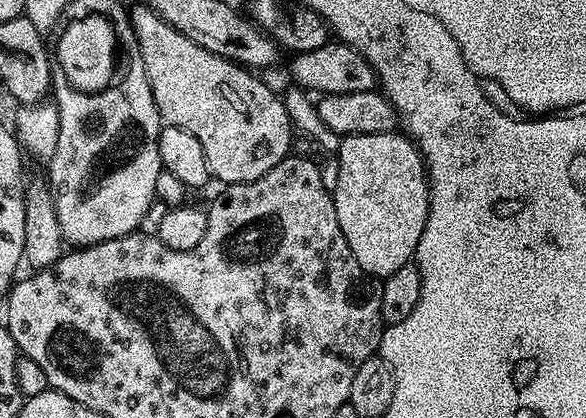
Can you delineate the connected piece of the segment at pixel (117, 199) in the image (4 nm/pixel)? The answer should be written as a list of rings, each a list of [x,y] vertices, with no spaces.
[[[136,56],[123,68],[125,77],[121,77],[121,85],[117,85],[117,89],[109,89],[109,93],[105,93],[105,97],[97,97],[97,101],[93,101],[93,97],[81,97],[81,93],[73,93],[73,89],[68,89],[64,83],[58,84],[55,89],[55,97],[57,93],[55,104],[59,111],[59,144],[55,146],[55,155],[47,163],[47,169],[49,169],[47,181],[53,190],[55,215],[59,217],[61,236],[73,247],[98,245],[107,239],[119,239],[126,237],[128,233],[140,230],[142,228],[141,220],[149,213],[149,204],[154,204],[155,201],[155,179],[159,179],[159,175],[163,172],[159,159],[159,135],[163,128],[163,122],[155,107],[155,99],[151,95],[151,83],[147,79],[143,59]]]

